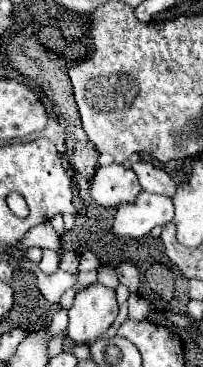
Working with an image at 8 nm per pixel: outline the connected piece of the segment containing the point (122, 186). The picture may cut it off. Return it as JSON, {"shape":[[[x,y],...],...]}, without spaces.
{"shape":[[[117,163],[99,167],[91,183],[91,197],[103,207],[119,207],[123,203],[135,203],[139,193],[141,185],[133,169],[125,169],[123,165]]]}

